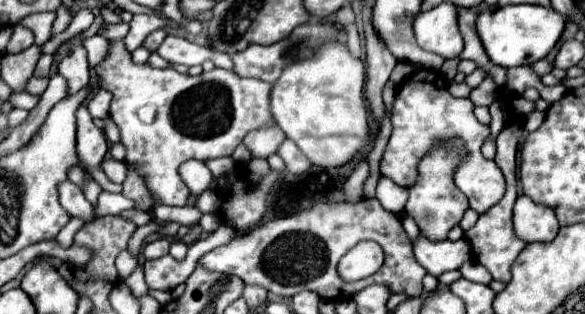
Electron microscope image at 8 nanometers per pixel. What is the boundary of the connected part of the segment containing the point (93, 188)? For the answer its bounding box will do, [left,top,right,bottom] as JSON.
[82,167,102,205]

